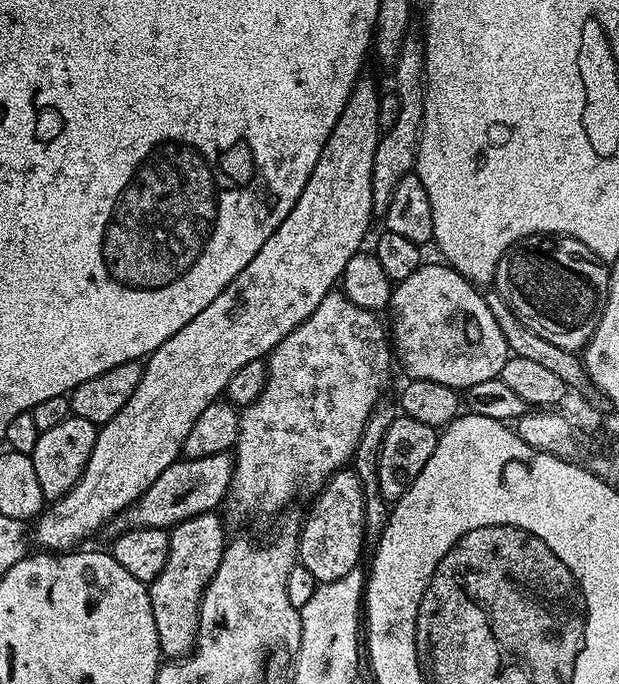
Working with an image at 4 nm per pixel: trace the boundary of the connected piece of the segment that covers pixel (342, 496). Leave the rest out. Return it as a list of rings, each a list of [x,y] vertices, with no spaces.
[[[352,470],[336,472],[328,483],[315,493],[312,509],[303,517],[300,530],[299,563],[314,574],[317,582],[325,584],[350,574],[361,563],[360,551],[366,543],[364,527],[364,494],[362,482]]]

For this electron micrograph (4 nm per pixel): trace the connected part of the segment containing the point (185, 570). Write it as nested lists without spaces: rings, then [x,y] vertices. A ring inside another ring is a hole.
[[[216,512],[198,514],[171,529],[166,566],[162,566],[162,574],[158,574],[158,578],[154,578],[148,585],[150,610],[158,630],[160,651],[165,657],[186,656],[196,644],[200,603],[206,586],[210,586],[210,580],[222,562],[226,547],[224,524],[218,517]]]

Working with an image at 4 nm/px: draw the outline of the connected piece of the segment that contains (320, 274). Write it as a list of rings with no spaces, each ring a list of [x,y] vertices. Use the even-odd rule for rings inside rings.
[[[367,78],[357,80],[338,122],[334,122],[334,130],[322,146],[322,154],[306,182],[306,190],[294,202],[294,210],[286,214],[286,218],[266,238],[266,246],[250,258],[246,270],[202,310],[174,338],[166,338],[158,350],[147,357],[144,364],[142,382],[138,382],[138,390],[110,418],[110,422],[99,425],[94,450],[90,450],[90,458],[84,467],[84,473],[78,478],[75,486],[61,498],[49,503],[44,511],[36,517],[36,540],[41,549],[52,554],[60,554],[65,550],[75,549],[87,536],[92,536],[100,527],[116,519],[125,508],[141,496],[175,460],[181,459],[184,451],[184,439],[190,434],[190,426],[198,422],[198,414],[206,410],[206,406],[217,403],[222,393],[227,389],[230,378],[246,366],[246,362],[254,362],[267,357],[274,351],[278,342],[286,338],[314,310],[318,310],[318,302],[326,298],[340,283],[340,276],[346,270],[346,262],[361,251],[364,235],[372,224],[372,167],[374,166],[374,150],[378,150],[378,142],[382,129],[378,122],[378,106],[380,105],[381,89],[376,89]]]

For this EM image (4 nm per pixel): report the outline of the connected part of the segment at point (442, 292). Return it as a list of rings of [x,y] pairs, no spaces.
[[[421,263],[410,278],[399,281],[392,289],[390,340],[394,345],[395,359],[399,367],[400,364],[404,367],[408,380],[442,382],[442,386],[457,390],[478,386],[478,382],[495,380],[510,355],[506,340],[490,314],[490,307],[486,306],[481,289],[447,263],[439,263]]]

